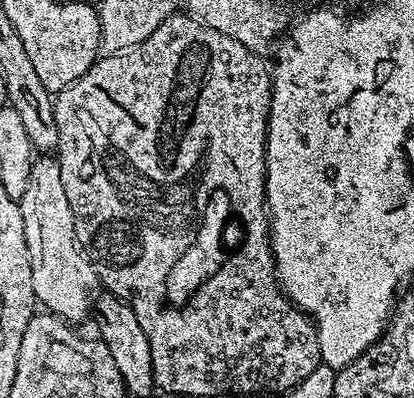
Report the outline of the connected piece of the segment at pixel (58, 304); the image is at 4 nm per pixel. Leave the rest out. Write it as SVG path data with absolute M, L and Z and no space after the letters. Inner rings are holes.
M56 157L33 158L30 169L30 182L26 184L26 193L18 201L22 209L22 221L26 229L26 249L30 249L30 273L34 277L36 302L45 312L57 315L61 321L76 325L79 319L89 318L90 304L94 299L92 286L97 286L96 269L91 259L76 242L74 213L70 201L66 201L66 189L62 189L60 160Z

